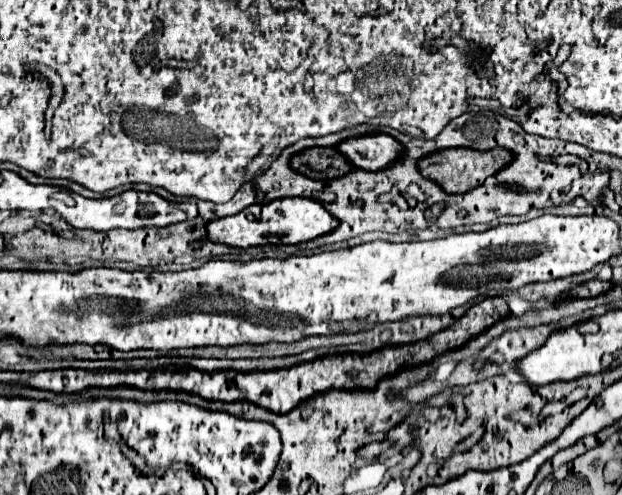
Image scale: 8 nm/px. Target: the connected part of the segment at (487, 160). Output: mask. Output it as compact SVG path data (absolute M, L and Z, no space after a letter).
M449 148L435 152L419 162L419 170L423 176L435 180L445 192L469 192L477 186L481 186L489 176L495 176L499 170L503 170L509 162L513 160L513 154L503 148L493 148L493 150L471 150L471 148Z

